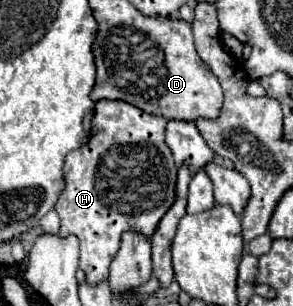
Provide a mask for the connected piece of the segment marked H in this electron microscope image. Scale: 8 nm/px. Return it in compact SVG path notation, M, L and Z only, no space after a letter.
M98 100L92 118L90 140L86 146L72 150L64 162L66 188L56 202L56 212L62 220L60 236L76 236L80 240L80 268L86 272L88 284L98 284L108 278L108 268L116 252L120 250L120 236L126 230L140 232L150 238L176 200L176 176L178 166L170 148L164 142L164 130L168 120L162 116L146 114L144 110L124 100Z

